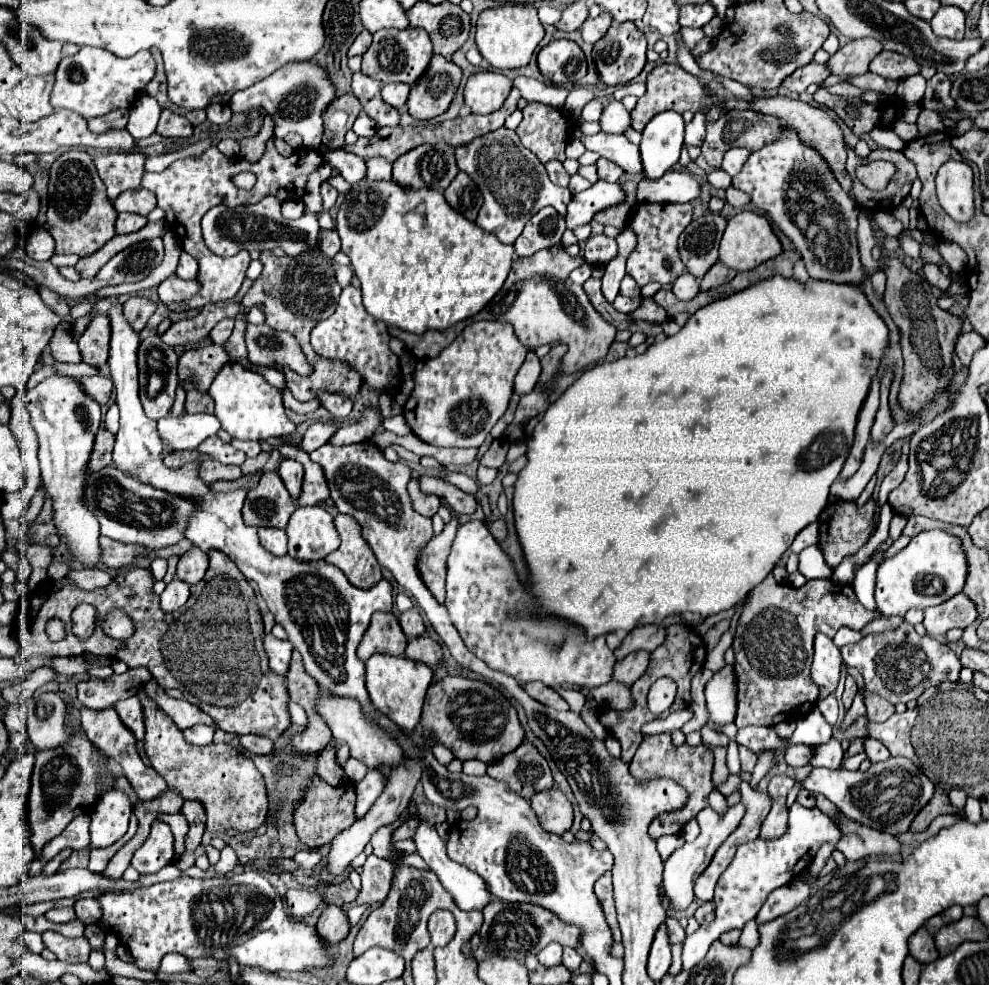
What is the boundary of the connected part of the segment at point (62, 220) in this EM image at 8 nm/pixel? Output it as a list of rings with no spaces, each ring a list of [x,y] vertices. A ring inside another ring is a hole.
[[[66,151],[50,167],[48,195],[58,199],[48,199],[48,227],[56,241],[56,253],[74,253],[78,257],[88,257],[106,245],[114,235],[116,209],[104,193],[104,183],[96,173],[96,165],[86,151]]]

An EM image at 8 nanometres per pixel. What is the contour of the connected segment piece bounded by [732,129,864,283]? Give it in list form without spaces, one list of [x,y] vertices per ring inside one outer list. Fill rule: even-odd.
[[[786,129],[780,139],[770,145],[764,145],[760,151],[754,151],[744,163],[742,171],[732,179],[732,185],[750,195],[750,203],[762,209],[774,225],[794,243],[806,261],[808,275],[812,279],[836,281],[836,283],[862,283],[864,269],[858,257],[856,243],[856,215],[860,207],[844,193],[834,175],[830,173],[824,159],[810,147],[804,147],[794,129]],[[812,169],[820,181],[824,181],[822,189],[828,197],[828,205],[822,203],[790,203],[788,201],[788,181],[796,177],[796,173],[804,173]]]

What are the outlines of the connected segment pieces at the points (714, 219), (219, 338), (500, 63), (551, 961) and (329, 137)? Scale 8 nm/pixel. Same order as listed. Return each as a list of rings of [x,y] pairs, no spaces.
[[[706,213],[694,219],[678,239],[678,251],[686,271],[702,277],[718,261],[718,243],[724,233],[726,219],[718,213]]]
[[[226,317],[226,319],[222,319],[222,321],[210,331],[210,337],[212,337],[212,341],[214,341],[216,345],[222,345],[222,343],[228,341],[232,329],[234,329],[234,319],[232,319],[232,317]]]
[[[506,3],[496,9],[486,9],[480,13],[476,23],[476,45],[480,55],[494,69],[518,69],[530,63],[534,49],[544,39],[544,27],[538,21],[538,13],[534,5],[516,5]]]
[[[556,943],[546,945],[536,957],[538,957],[538,961],[540,961],[542,965],[546,965],[546,967],[560,965],[560,963],[562,963],[562,945],[556,945]]]
[[[340,95],[328,109],[324,109],[324,143],[332,149],[340,149],[344,145],[344,135],[352,129],[352,123],[362,111],[362,103],[352,95]]]

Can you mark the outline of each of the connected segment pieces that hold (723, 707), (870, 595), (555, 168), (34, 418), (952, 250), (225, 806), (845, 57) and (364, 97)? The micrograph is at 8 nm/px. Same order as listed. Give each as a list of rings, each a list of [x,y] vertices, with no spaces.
[[[726,665],[712,675],[712,679],[706,683],[706,689],[704,689],[710,723],[714,723],[716,727],[722,727],[736,719],[736,709],[738,709],[736,693],[738,693],[736,673],[732,665]]]
[[[878,551],[874,553],[872,559],[868,559],[858,571],[856,571],[856,577],[854,577],[854,591],[858,595],[858,601],[866,607],[866,609],[876,609],[876,603],[874,603],[874,575],[876,575],[876,567],[878,563],[884,559],[884,551]]]
[[[548,161],[546,163],[546,171],[548,171],[548,177],[550,177],[552,183],[556,183],[560,187],[568,187],[570,175],[564,171],[564,167],[562,167],[560,161]]]
[[[52,375],[40,381],[34,389],[26,391],[24,405],[38,437],[42,483],[46,493],[52,497],[54,525],[58,533],[66,537],[70,557],[84,563],[88,569],[96,569],[96,565],[102,563],[98,541],[100,529],[94,513],[84,505],[84,481],[88,477],[94,437],[100,427],[100,405],[98,401],[92,401],[92,397],[84,395],[78,379],[66,375]]]
[[[942,241],[940,253],[942,253],[944,261],[950,265],[952,273],[964,271],[968,257],[966,257],[966,253],[964,253],[964,249],[962,249],[962,247],[958,247],[958,245],[956,245],[956,243],[952,243],[952,241]]]
[[[140,691],[138,697],[142,701],[146,717],[144,747],[152,767],[168,781],[170,787],[178,789],[184,799],[198,799],[206,807],[206,831],[252,831],[260,827],[266,821],[268,813],[268,795],[264,779],[254,767],[254,761],[226,743],[210,743],[206,747],[190,745],[182,737],[182,731],[174,725],[174,721],[166,713],[162,713],[160,707],[144,695],[144,691]]]
[[[856,39],[840,47],[830,59],[828,69],[838,77],[856,77],[868,73],[868,63],[882,51],[882,45],[876,39]]]
[[[354,73],[352,75],[352,93],[362,101],[370,101],[372,97],[376,97],[382,89],[382,83],[372,79],[372,77],[366,77],[364,73]]]

